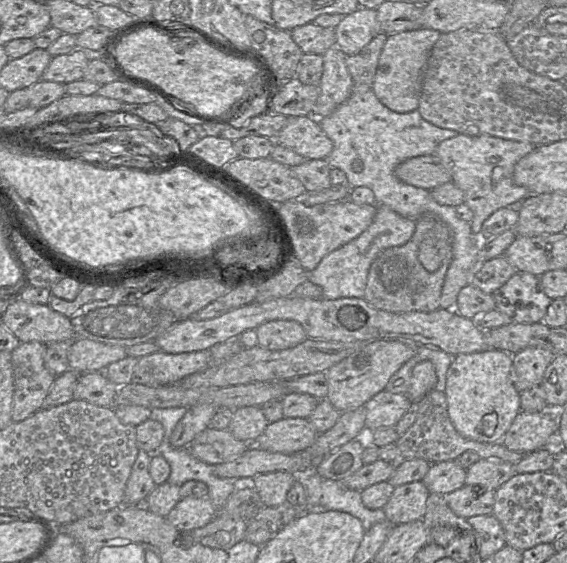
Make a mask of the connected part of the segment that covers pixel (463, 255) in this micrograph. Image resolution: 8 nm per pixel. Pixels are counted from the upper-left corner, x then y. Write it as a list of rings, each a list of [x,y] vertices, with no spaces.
[[[354,81],[349,98],[329,116],[318,120],[322,130],[333,142],[333,150],[326,158],[330,167],[341,169],[346,174],[347,181],[352,188],[364,186],[371,189],[375,195],[377,210],[369,227],[355,239],[322,258],[317,267],[308,272],[308,280],[322,288],[322,298],[324,299],[363,298],[369,268],[375,257],[384,249],[401,246],[408,242],[414,234],[416,221],[424,216],[432,217],[446,224],[451,232],[452,262],[445,276],[439,309],[454,309],[458,293],[470,283],[474,270],[480,264],[479,244],[481,240],[472,232],[471,224],[457,216],[454,206],[441,205],[432,198],[430,190],[400,181],[395,176],[394,170],[399,163],[408,158],[430,155],[440,142],[457,136],[459,133],[428,122],[421,116],[418,109],[408,113],[394,112],[380,102],[372,89],[372,85],[354,84]]]

